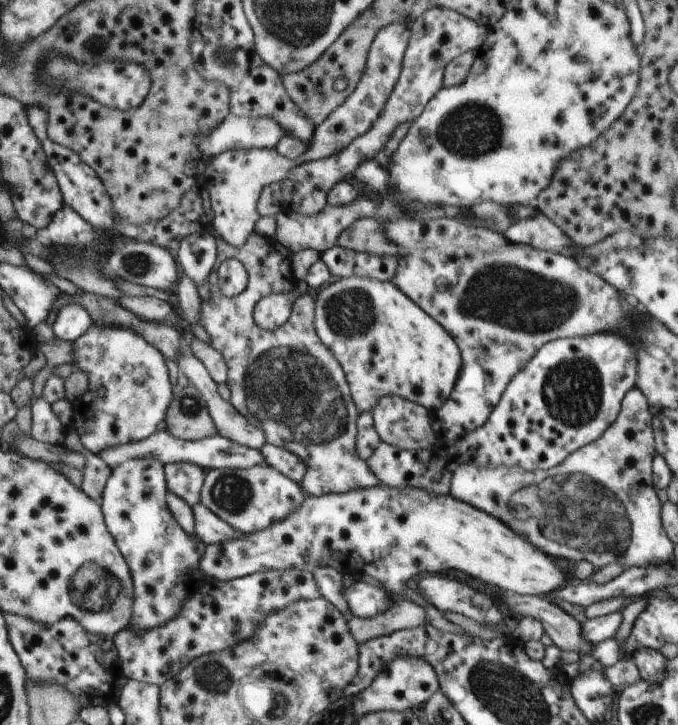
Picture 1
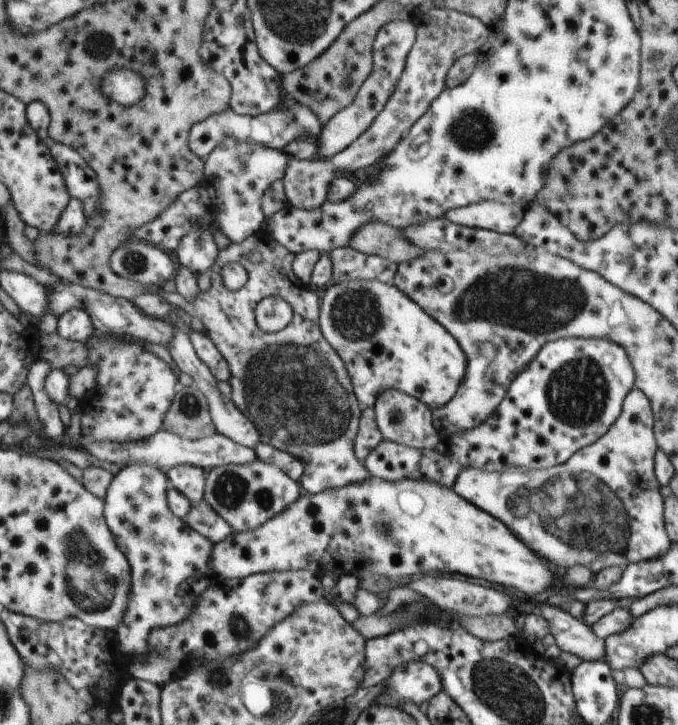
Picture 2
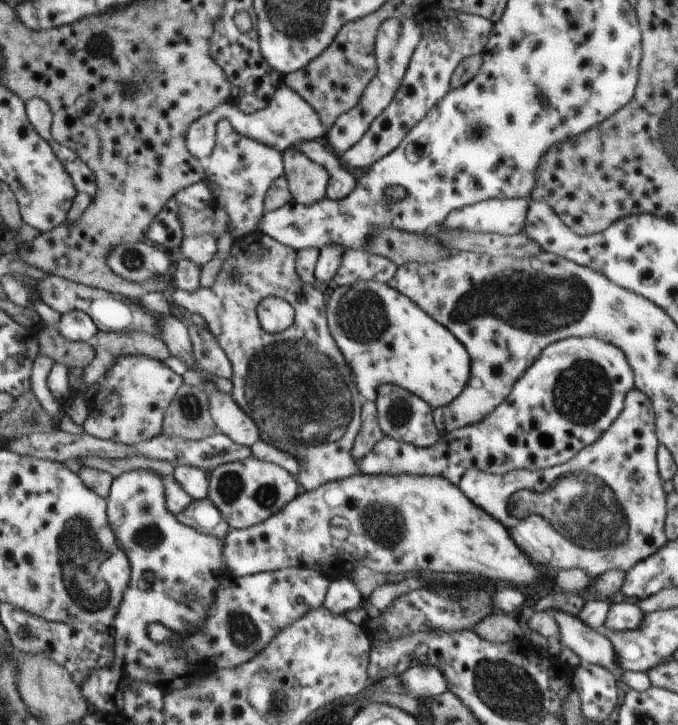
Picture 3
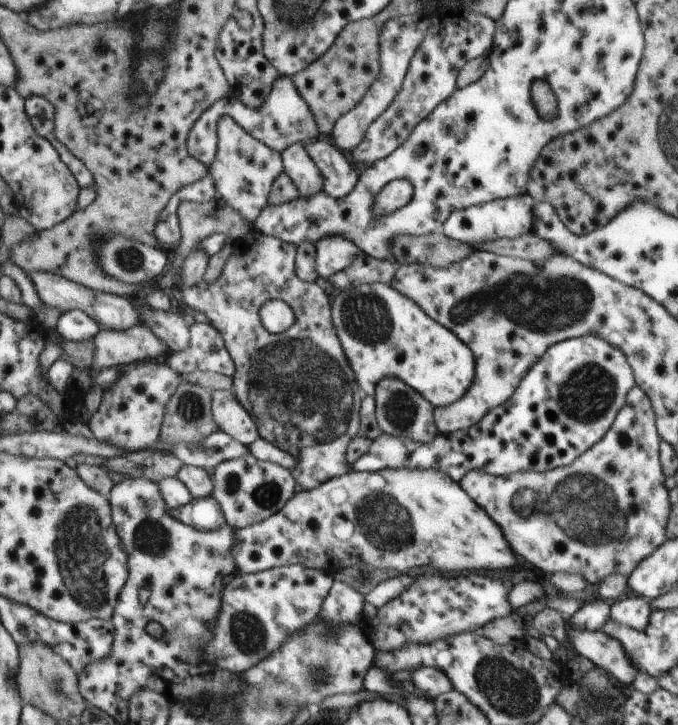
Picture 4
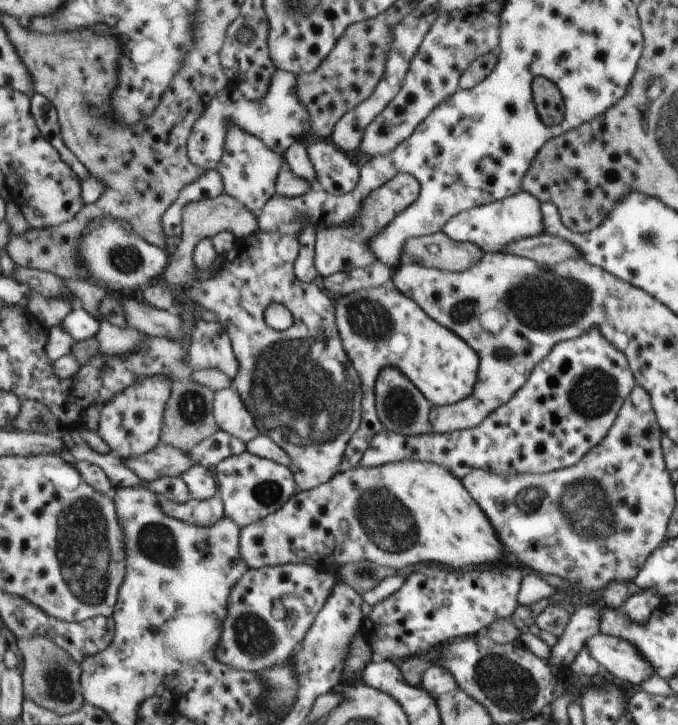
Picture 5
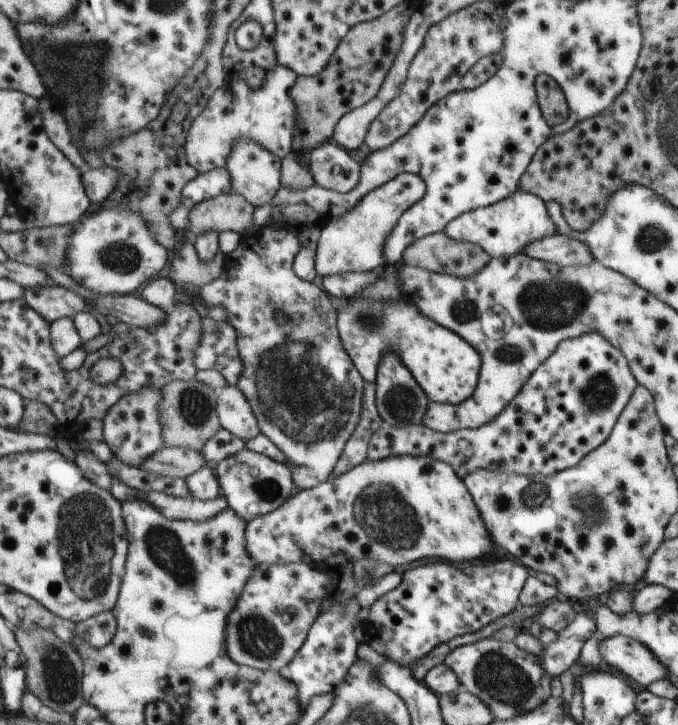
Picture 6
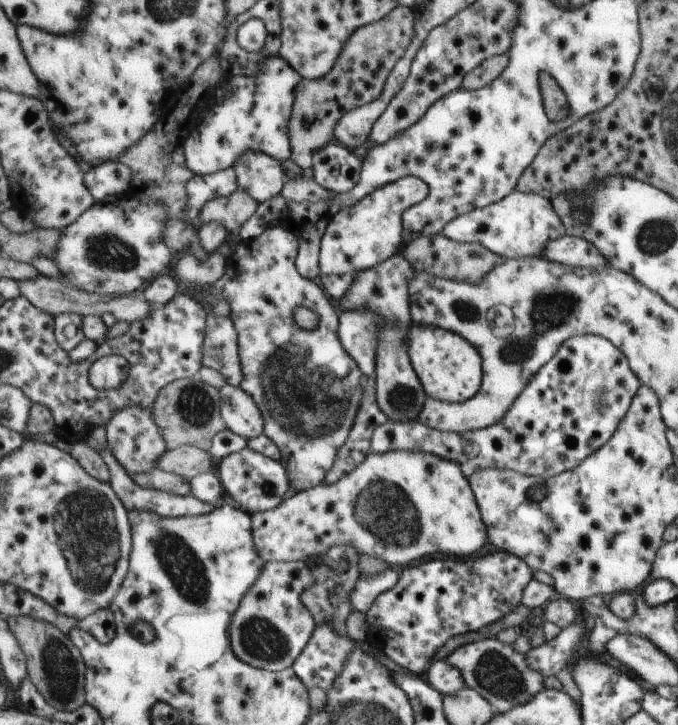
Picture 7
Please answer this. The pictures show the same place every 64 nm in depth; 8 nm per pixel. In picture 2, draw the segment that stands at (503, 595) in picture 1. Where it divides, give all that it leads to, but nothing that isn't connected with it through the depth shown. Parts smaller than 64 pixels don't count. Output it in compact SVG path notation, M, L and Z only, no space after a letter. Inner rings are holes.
M540 602L532 610L547 620L549 633L553 636L557 648L563 652L575 654L582 661L605 663L605 645L603 638L597 638L590 626L582 623L559 607Z

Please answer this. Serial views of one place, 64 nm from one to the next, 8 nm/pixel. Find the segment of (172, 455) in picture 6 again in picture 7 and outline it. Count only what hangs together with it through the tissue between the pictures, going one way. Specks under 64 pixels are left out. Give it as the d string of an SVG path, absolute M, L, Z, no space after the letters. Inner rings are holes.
M195 445L180 446L173 450L168 448L157 464L159 469L173 472L189 480L201 476L203 472L215 473L215 465L216 463L209 458L209 454Z

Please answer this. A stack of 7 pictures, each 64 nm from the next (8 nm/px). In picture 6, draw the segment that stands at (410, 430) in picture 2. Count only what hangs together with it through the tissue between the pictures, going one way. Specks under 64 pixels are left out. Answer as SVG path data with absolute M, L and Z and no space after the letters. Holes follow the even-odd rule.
M387 350L387 353L382 355L382 361L379 362L377 376L374 380L374 396L383 423L387 423L393 428L395 426L422 424L423 414L426 414L429 399L422 387L415 382L411 372L403 366L399 356L391 350Z

